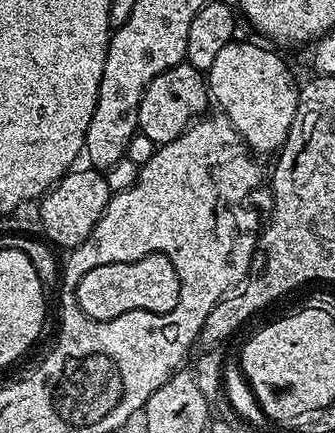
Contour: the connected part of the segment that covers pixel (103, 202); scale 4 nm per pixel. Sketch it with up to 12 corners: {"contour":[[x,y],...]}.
{"contour":[[90,166],[61,177],[38,201],[56,249],[89,238],[112,195]]}

